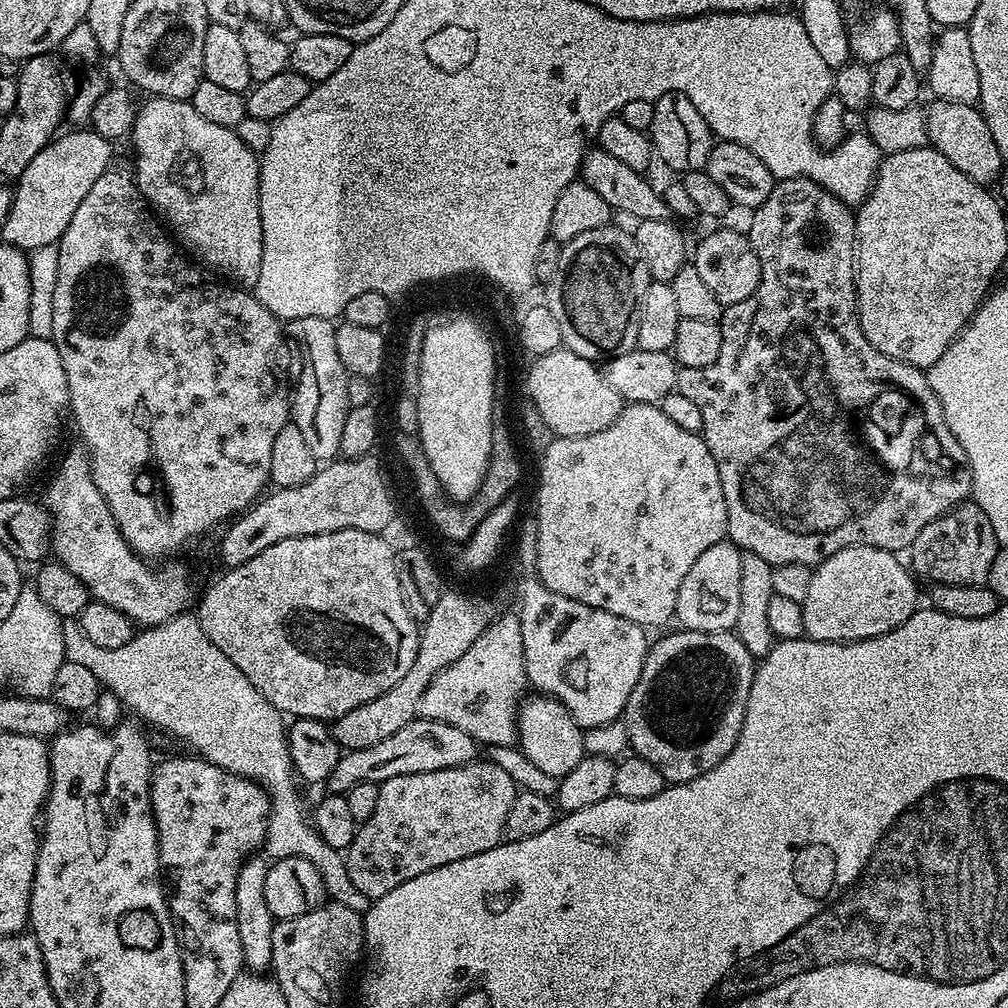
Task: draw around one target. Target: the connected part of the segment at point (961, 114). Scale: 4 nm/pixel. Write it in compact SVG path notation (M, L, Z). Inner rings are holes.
M957 100L931 101L933 104L926 108L927 143L941 152L966 178L985 186L992 186L1000 179L1000 173L1005 171L1006 162L998 150L998 142L994 142L994 134L990 134L990 126L986 126L986 118L979 107L963 104Z

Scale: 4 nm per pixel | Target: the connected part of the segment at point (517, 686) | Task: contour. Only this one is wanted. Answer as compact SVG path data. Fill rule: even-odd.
M515 623L504 624L500 629L489 631L478 638L462 658L455 660L446 670L442 670L430 682L430 686L420 699L419 715L438 722L456 724L457 728L469 733L477 742L495 745L515 745L518 740L518 713L525 695L526 677L524 674L524 648L513 637L517 635Z

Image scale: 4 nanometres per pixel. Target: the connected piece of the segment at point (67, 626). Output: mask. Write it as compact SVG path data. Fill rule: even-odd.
M180 613L166 622L149 625L116 650L97 647L86 638L77 617L65 617L62 646L65 660L94 671L101 687L109 689L140 717L186 740L199 757L211 764L265 785L272 798L267 855L278 860L297 856L314 862L324 879L327 895L335 903L361 914L367 912L370 901L350 880L347 859L320 837L309 817L304 817L304 804L296 789L298 777L288 753L285 717L206 638L195 613Z

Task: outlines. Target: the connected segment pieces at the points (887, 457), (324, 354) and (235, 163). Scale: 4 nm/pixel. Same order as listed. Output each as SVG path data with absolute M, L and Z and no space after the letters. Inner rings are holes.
M795 176L789 180L776 180L772 185L770 198L762 202L751 213L752 225L746 228L748 241L754 246L761 266L761 280L753 294L756 300L748 298L748 320L756 316L756 328L748 324L748 348L740 352L740 340L722 343L722 354L705 368L680 368L676 373L676 391L686 394L702 410L704 441L718 466L718 478L722 478L722 494L726 498L728 511L727 539L744 552L753 552L766 558L773 566L777 564L820 564L830 554L855 544L865 544L897 554L911 549L914 538L934 518L967 501L972 495L972 471L966 454L954 438L946 422L946 414L930 386L927 375L921 369L901 360L890 358L874 346L862 334L860 314L856 311L856 217L853 209L839 200L813 180Z
M294 318L287 324L292 327L292 336L300 336L304 356L308 356L308 372L304 372L304 384L298 385L300 396L294 398L296 409L292 412L291 423L302 430L317 461L328 462L341 455L342 426L346 426L349 410L346 382L350 373L342 366L342 358L338 358L336 324L326 318Z
M154 96L145 101L137 107L130 137L130 143L136 147L134 179L140 195L150 202L169 229L176 228L179 243L189 253L196 252L195 259L201 265L209 264L220 275L217 277L235 287L255 289L262 270L260 162L257 153L252 152L250 146L241 144L235 128L214 126L214 122L194 112L187 100Z

